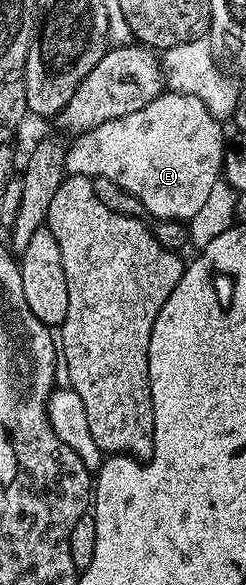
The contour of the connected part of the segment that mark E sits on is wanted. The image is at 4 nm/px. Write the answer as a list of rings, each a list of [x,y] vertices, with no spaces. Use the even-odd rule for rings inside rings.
[[[165,91],[131,115],[110,119],[110,123],[102,123],[102,127],[94,127],[94,131],[79,134],[73,140],[76,142],[67,146],[64,167],[69,174],[101,177],[110,179],[110,183],[118,183],[118,187],[134,195],[143,212],[149,213],[156,221],[188,223],[205,206],[210,191],[221,180],[226,152],[223,127],[222,121],[215,118],[205,103],[194,95]]]

